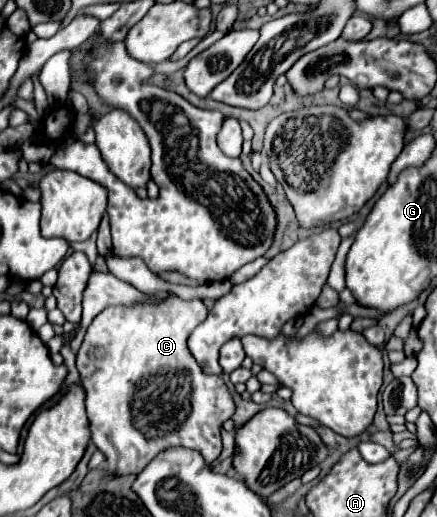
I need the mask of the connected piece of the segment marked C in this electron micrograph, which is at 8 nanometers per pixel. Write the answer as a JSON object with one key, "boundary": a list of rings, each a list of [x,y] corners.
{"boundary":[[[167,295],[161,301],[135,303],[125,307],[103,309],[87,327],[85,339],[75,355],[81,375],[81,385],[87,391],[87,415],[91,423],[91,441],[107,455],[105,467],[113,475],[139,473],[143,467],[167,447],[189,447],[199,451],[207,463],[213,463],[221,453],[221,423],[233,411],[233,399],[223,379],[203,373],[187,347],[189,333],[207,317],[207,307],[201,299],[181,299]]]}

